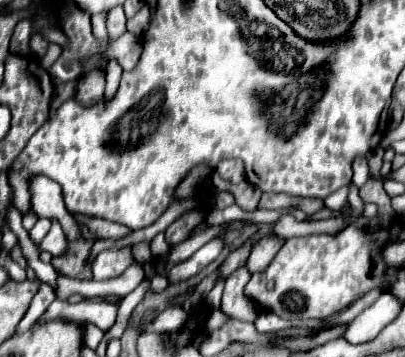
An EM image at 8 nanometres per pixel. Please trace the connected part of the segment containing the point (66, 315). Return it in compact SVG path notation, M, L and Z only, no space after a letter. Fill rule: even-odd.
M55 300L49 310L41 316L41 320L51 320L51 318L63 318L63 320L73 320L73 322L91 322L103 332L107 332L117 318L117 306L115 304L105 304L99 300L81 300L79 304L69 304L63 300Z

